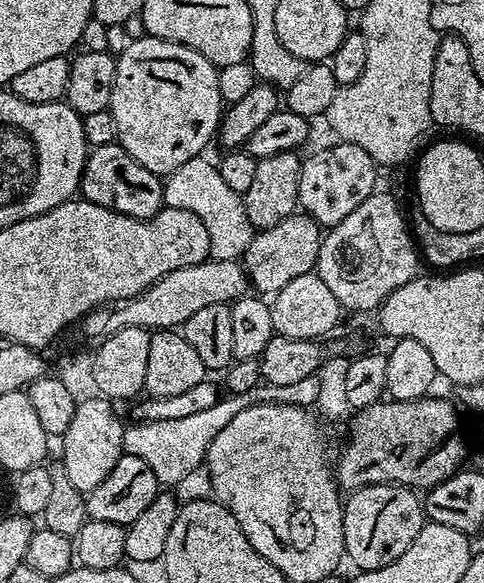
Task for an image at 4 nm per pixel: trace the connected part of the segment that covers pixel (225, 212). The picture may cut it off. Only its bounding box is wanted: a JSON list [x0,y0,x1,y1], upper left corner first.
[163,155,254,260]

